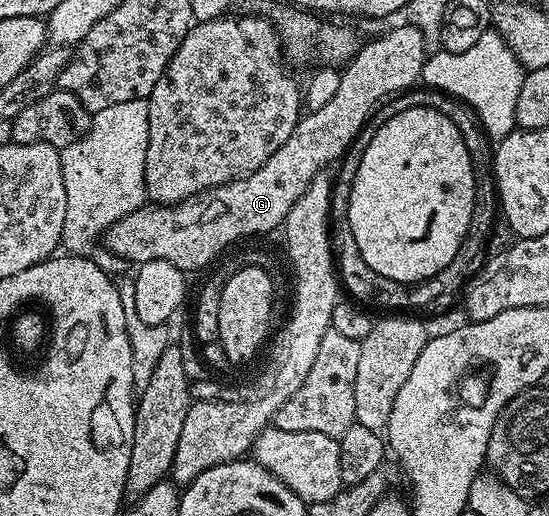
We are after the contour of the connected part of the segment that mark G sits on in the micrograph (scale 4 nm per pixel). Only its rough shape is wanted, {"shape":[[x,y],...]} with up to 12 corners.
{"shape":[[421,26],[365,40],[258,171],[109,227],[119,260],[206,268],[279,230],[376,106],[421,80]]}

